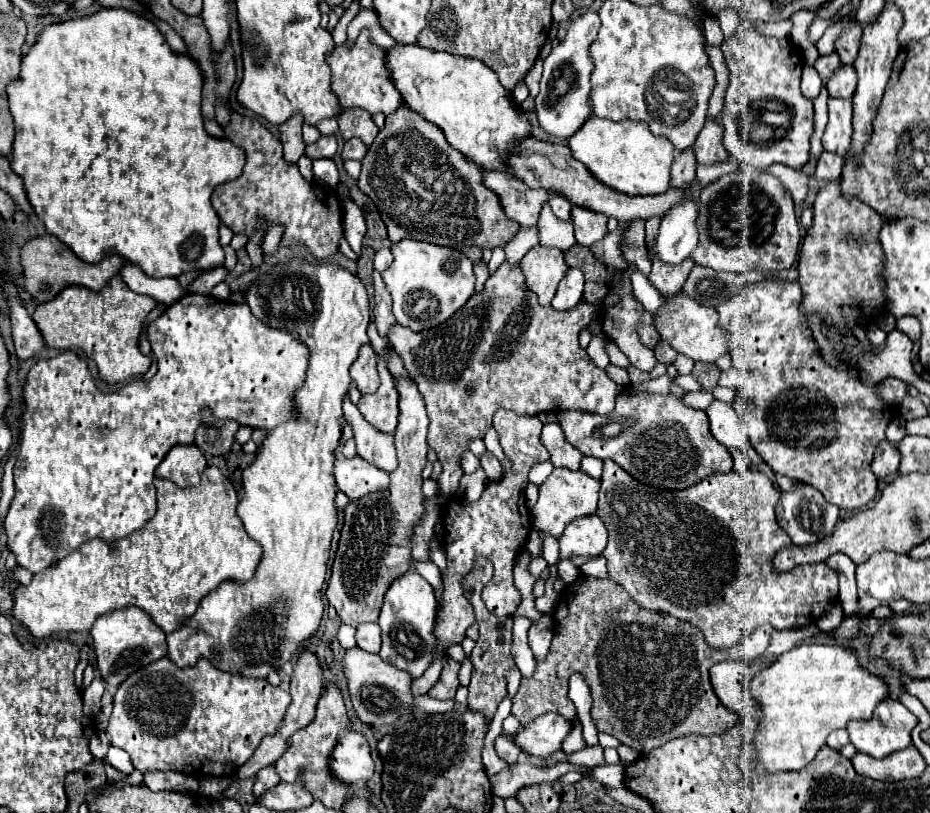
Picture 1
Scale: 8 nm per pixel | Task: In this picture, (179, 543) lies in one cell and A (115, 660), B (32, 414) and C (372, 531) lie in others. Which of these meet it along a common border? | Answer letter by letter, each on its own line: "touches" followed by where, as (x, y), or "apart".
A: touches (131, 606)
B: touches (103, 538)
C: apart

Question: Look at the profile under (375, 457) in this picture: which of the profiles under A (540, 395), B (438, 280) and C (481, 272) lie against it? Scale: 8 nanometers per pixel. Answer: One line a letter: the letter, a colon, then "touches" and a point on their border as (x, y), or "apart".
A: apart
B: apart
C: apart

